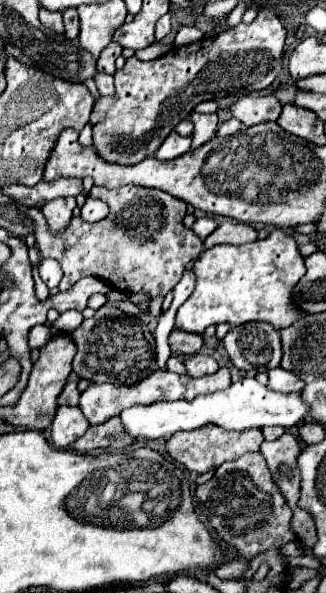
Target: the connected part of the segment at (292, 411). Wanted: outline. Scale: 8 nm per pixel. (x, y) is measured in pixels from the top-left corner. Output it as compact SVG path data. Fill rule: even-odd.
M247 377L229 387L229 391L217 391L211 395L195 397L193 401L163 401L153 405L133 405L121 413L123 429L135 439L165 439L177 431L193 431L201 425L215 423L223 429L251 429L265 425L295 427L309 415L309 405L303 401L301 393L275 393L261 385L257 379Z

